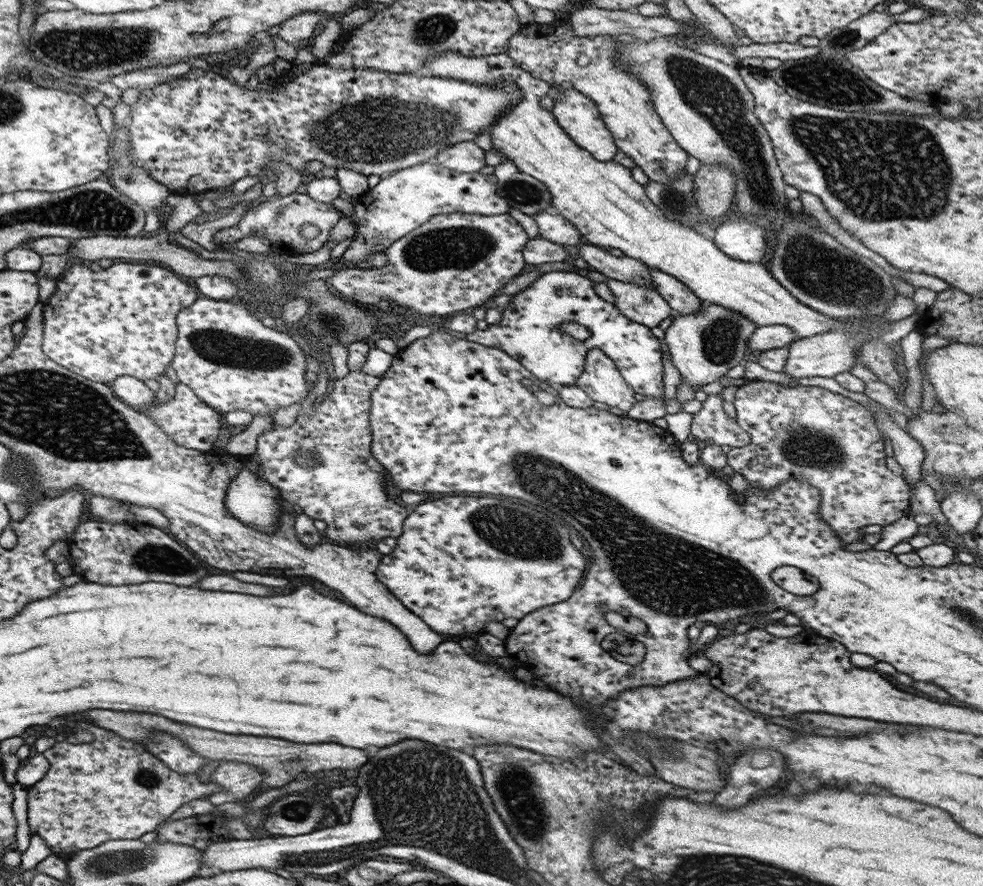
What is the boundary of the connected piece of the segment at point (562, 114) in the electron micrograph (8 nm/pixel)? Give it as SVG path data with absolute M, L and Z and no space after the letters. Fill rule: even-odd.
M565 89L557 92L554 99L553 108L550 111L551 117L555 118L555 122L559 128L583 150L587 150L595 160L599 162L607 162L612 160L614 154L618 151L615 146L613 137L601 120L595 104L583 94L577 92L575 89Z

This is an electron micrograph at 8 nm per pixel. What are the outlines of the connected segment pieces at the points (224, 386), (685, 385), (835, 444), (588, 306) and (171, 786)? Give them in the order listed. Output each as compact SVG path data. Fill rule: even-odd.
M207 297L195 299L175 315L177 326L174 355L170 365L179 383L188 386L195 396L220 414L231 410L247 410L254 414L271 416L278 407L300 403L309 390L306 386L305 362L302 350L287 332L266 327L249 310L239 303L213 300Z
M702 301L697 314L677 314L672 312L671 324L664 330L664 339L669 351L671 364L677 368L681 381L677 384L675 397L664 403L665 414L680 410L685 400L693 400L699 386L709 384L723 376L725 371L739 365L747 357L745 341L757 324L742 318L741 314L727 310L723 306Z
M769 381L744 382L732 399L736 423L749 434L749 442L740 448L731 448L726 454L727 465L734 474L746 480L751 489L771 490L792 479L819 490L818 521L825 523L835 536L849 544L861 540L861 528L868 524L887 526L909 516L907 482L885 466L885 448L882 434L873 421L873 415L848 397L817 386L782 386Z
M561 270L541 273L528 287L511 295L500 313L501 318L496 325L488 325L484 330L476 328L464 339L501 349L535 378L554 387L573 385L583 371L587 350L598 348L615 363L621 378L634 393L647 399L662 400L663 364L658 338L649 331L650 328L631 322L613 303L599 297L593 289L593 282L587 277ZM563 322L583 326L589 337L577 340L563 333L559 329Z
M107 729L95 730L91 742L78 744L69 743L59 735L42 755L49 763L49 769L40 780L28 786L26 818L30 834L42 838L54 855L91 850L110 840L138 839L145 832L153 831L182 804L219 792L215 783L201 783L193 774L177 774L147 752L143 745L121 740L111 731L107 734Z

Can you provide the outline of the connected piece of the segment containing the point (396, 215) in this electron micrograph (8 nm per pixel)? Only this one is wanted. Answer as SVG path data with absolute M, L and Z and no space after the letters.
M434 160L387 174L375 186L352 200L351 217L356 233L341 258L349 264L361 264L374 252L385 253L395 239L438 214L491 216L508 213L509 205L495 192L495 184L492 174L458 173Z

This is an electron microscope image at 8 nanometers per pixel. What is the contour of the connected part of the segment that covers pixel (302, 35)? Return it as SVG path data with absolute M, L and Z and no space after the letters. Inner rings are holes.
M306 12L287 18L280 24L278 36L291 47L299 48L308 46L315 24L321 20L318 12Z

